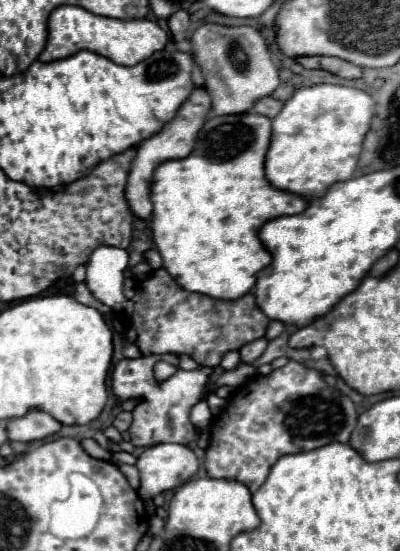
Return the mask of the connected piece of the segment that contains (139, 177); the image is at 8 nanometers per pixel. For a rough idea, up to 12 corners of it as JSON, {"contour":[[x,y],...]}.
{"contour":[[204,86],[132,162],[126,198],[136,216],[152,212],[154,170],[192,152],[212,100]]}

